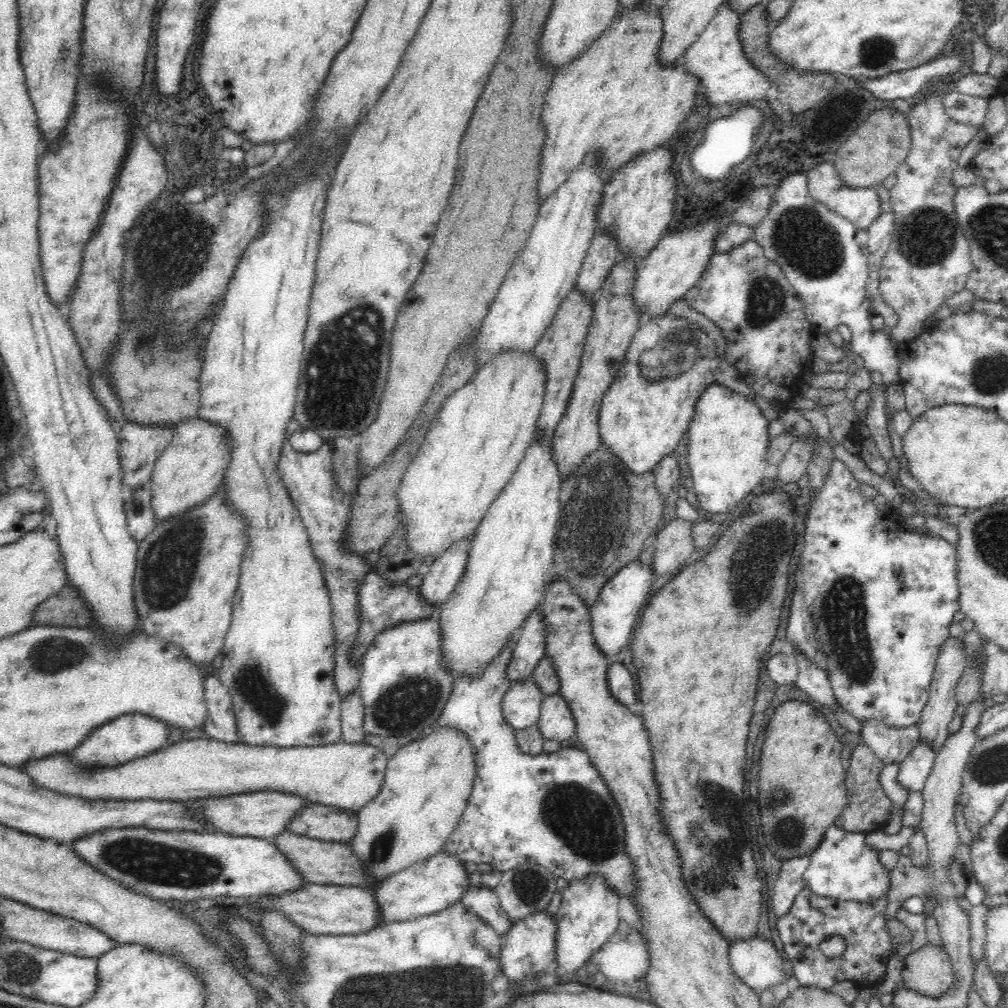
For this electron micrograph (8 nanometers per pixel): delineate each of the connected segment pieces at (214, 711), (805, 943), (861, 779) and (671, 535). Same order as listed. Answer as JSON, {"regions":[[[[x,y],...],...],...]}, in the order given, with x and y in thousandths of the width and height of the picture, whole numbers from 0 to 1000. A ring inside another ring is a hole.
{"regions":[[[[214,671],[203,672],[201,680],[204,697],[204,710],[200,716],[202,731],[222,737],[236,737],[234,713],[226,683]]],[[[798,880],[788,891],[784,903],[780,907],[770,910],[770,922],[778,938],[778,945],[782,950],[782,957],[786,958],[787,968],[792,971],[794,980],[813,980],[816,983],[823,981],[835,973],[852,974],[857,977],[868,977],[879,966],[880,954],[886,948],[884,932],[881,927],[879,903],[880,888],[873,889],[867,895],[851,895],[847,893],[831,893],[816,890],[803,881]],[[825,928],[833,928],[839,935],[839,941],[830,950],[821,950],[813,941],[813,936]]],[[[852,737],[844,747],[842,760],[839,761],[838,779],[840,780],[840,796],[835,808],[829,812],[829,820],[846,826],[862,826],[863,824],[875,824],[887,800],[877,787],[877,780],[873,778],[873,767],[879,760],[863,741]]],[[[671,513],[648,536],[650,543],[647,554],[649,573],[667,571],[678,563],[679,558],[688,546],[688,520]]]]}

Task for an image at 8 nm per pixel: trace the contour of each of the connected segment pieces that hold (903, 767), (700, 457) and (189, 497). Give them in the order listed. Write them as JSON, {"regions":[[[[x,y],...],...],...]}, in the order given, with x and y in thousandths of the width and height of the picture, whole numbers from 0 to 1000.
{"regions":[[[[914,732],[912,738],[905,742],[905,746],[895,756],[892,756],[891,776],[901,782],[902,785],[915,785],[917,776],[925,764],[929,749],[925,737]]],[[[711,379],[698,385],[681,427],[683,465],[696,506],[717,514],[725,505],[735,504],[738,494],[760,475],[762,419],[752,403],[734,390]]],[[[196,413],[185,415],[173,423],[173,431],[167,442],[156,455],[147,483],[150,486],[150,503],[155,517],[163,517],[171,510],[194,502],[212,490],[221,478],[224,466],[230,458],[227,433],[221,423],[206,419]]]]}

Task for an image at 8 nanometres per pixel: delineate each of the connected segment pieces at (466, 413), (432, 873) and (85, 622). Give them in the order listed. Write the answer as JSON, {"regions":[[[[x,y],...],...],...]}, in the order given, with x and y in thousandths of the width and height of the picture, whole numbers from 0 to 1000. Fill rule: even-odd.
{"regions":[[[[527,348],[496,350],[439,400],[413,453],[405,462],[394,489],[397,524],[402,526],[407,549],[422,558],[420,563],[447,545],[451,538],[468,533],[488,498],[495,494],[500,482],[508,476],[531,433],[532,417],[540,397],[540,379],[540,364],[530,358]]],[[[437,844],[423,853],[412,855],[404,862],[375,875],[371,881],[373,900],[375,900],[375,918],[384,915],[401,915],[415,910],[433,907],[446,897],[456,894],[464,883],[466,874],[460,857],[452,850]]],[[[67,579],[35,603],[33,619],[81,623],[91,621],[92,609],[79,586]]]]}

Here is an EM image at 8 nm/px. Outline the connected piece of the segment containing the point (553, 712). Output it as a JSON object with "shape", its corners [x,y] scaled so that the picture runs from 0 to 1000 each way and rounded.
{"shape":[[[556,688],[539,692],[532,719],[542,735],[554,735],[559,739],[568,737],[571,717]]]}

